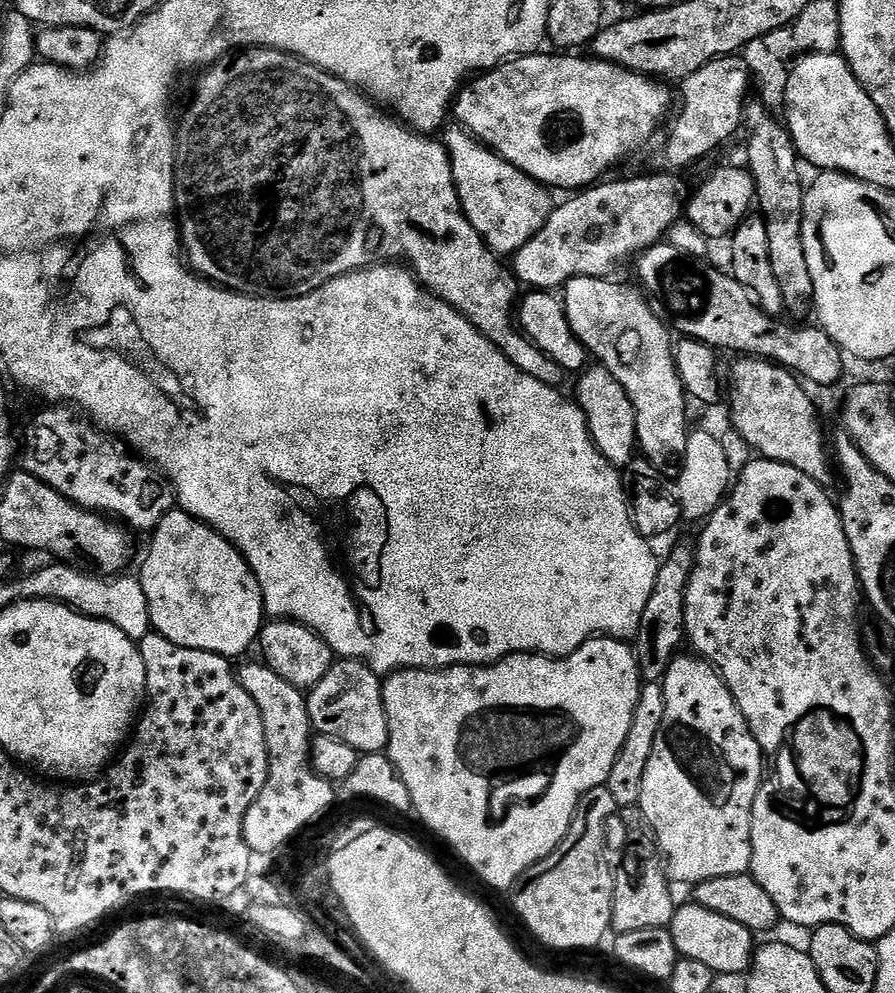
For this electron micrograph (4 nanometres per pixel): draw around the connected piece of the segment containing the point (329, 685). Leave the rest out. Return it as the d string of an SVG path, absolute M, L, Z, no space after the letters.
M337 659L332 669L308 693L308 713L319 735L333 736L361 754L384 752L388 746L388 719L381 677L361 660Z

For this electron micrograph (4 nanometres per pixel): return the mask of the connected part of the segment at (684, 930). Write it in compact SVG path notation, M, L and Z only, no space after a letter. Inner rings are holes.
M687 903L677 907L670 925L674 946L680 951L681 957L702 962L721 977L747 973L751 969L754 955L754 934L739 922L733 922L722 914L714 914L714 910L706 910L706 906Z

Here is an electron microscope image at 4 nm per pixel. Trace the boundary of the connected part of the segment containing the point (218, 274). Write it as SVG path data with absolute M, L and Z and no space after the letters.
M252 46L247 50L225 55L223 60L217 60L203 69L199 76L196 97L193 98L184 121L179 121L176 137L176 215L182 248L191 271L212 281L221 289L229 288L244 298L293 300L318 290L318 286L334 278L356 272L359 268L370 268L374 264L385 262L403 262L432 295L450 305L455 312L462 313L487 340L494 342L494 346L502 350L502 354L506 354L510 363L518 366L518 370L530 374L530 378L538 378L538 382L543 384L556 386L561 383L560 367L524 335L514 323L513 317L511 320L506 313L496 312L496 296L514 295L518 281L511 267L506 266L505 261L488 247L478 230L470 226L466 214L460 208L448 150L439 139L421 134L405 126L399 119L385 114L363 92L344 80L339 80L337 76L331 76L317 65L307 64L294 54L275 52L270 46Z

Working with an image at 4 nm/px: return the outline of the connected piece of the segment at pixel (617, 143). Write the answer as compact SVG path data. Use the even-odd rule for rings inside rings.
M580 54L544 55L515 57L465 83L454 97L454 116L456 112L457 121L477 140L545 186L583 190L595 185L615 164L642 151L673 111L673 89L671 92L659 79L631 72L609 60L583 60Z

